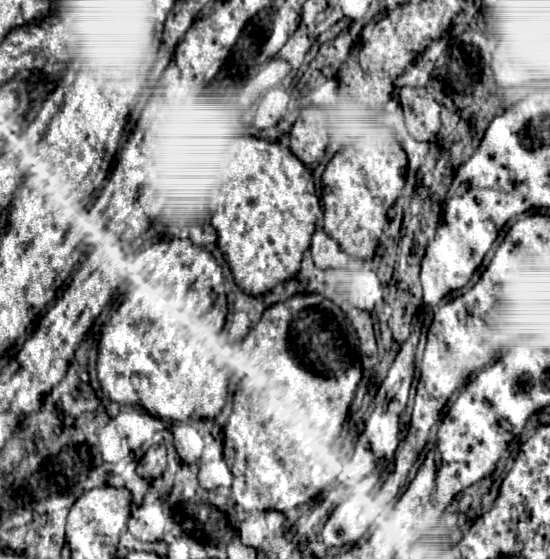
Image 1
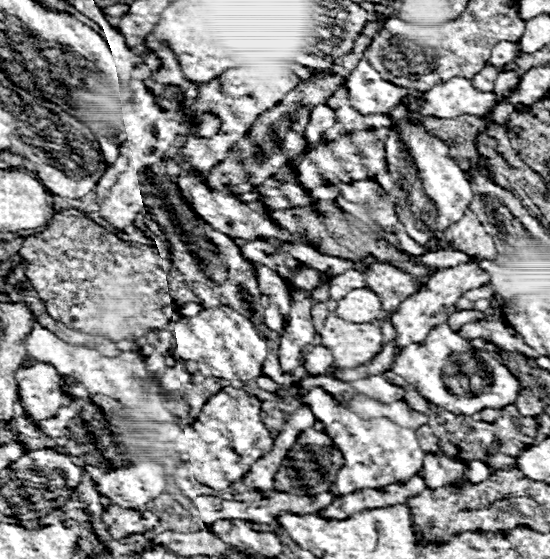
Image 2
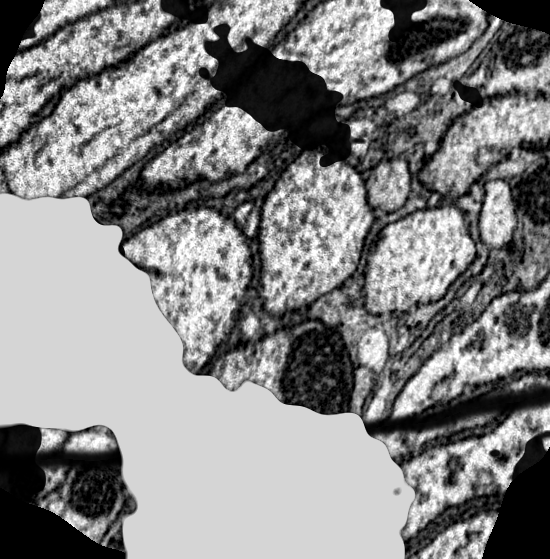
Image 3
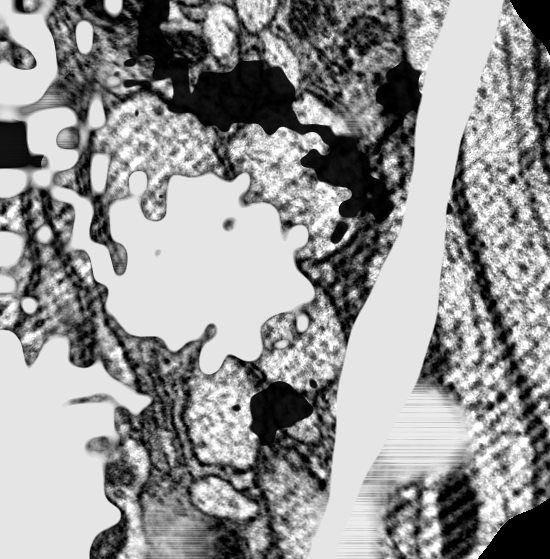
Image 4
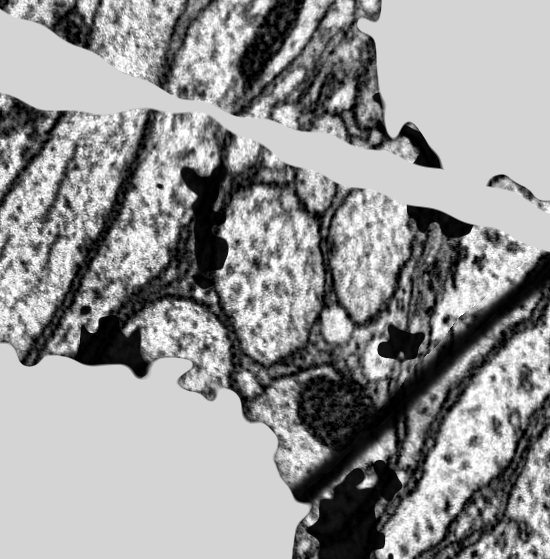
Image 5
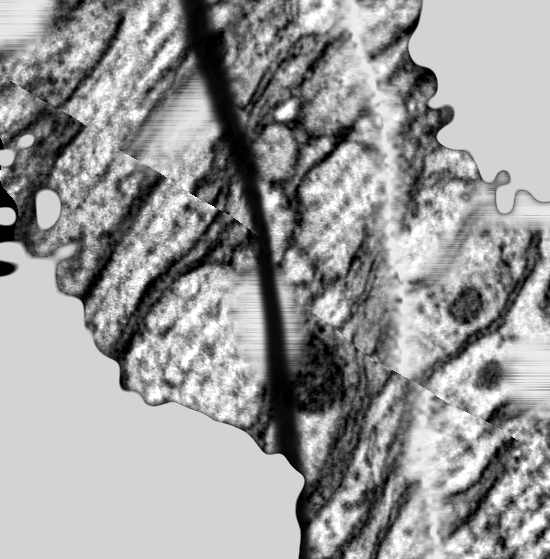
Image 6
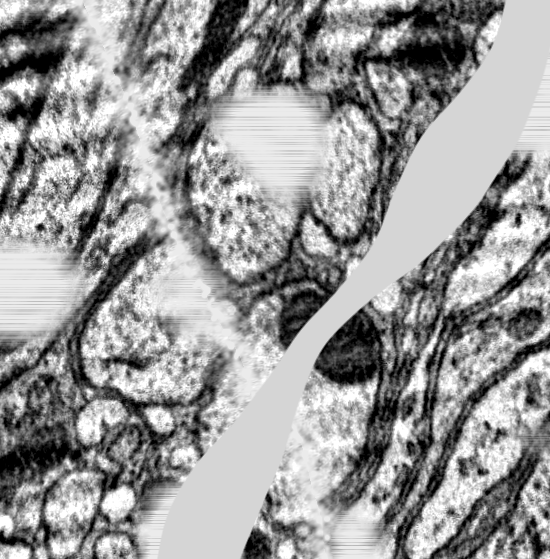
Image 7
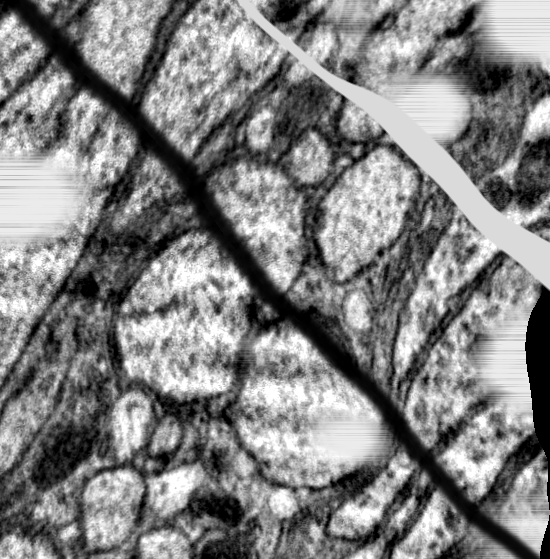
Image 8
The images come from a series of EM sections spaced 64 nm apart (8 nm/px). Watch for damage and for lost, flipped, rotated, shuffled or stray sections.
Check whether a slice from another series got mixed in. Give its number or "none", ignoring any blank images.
2

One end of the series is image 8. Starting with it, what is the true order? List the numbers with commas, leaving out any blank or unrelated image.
8, 3, 4, 5, 7, 1, 6

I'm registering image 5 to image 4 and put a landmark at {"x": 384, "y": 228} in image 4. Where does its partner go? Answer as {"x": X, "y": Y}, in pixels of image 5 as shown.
{"x": 133, "y": 284}

